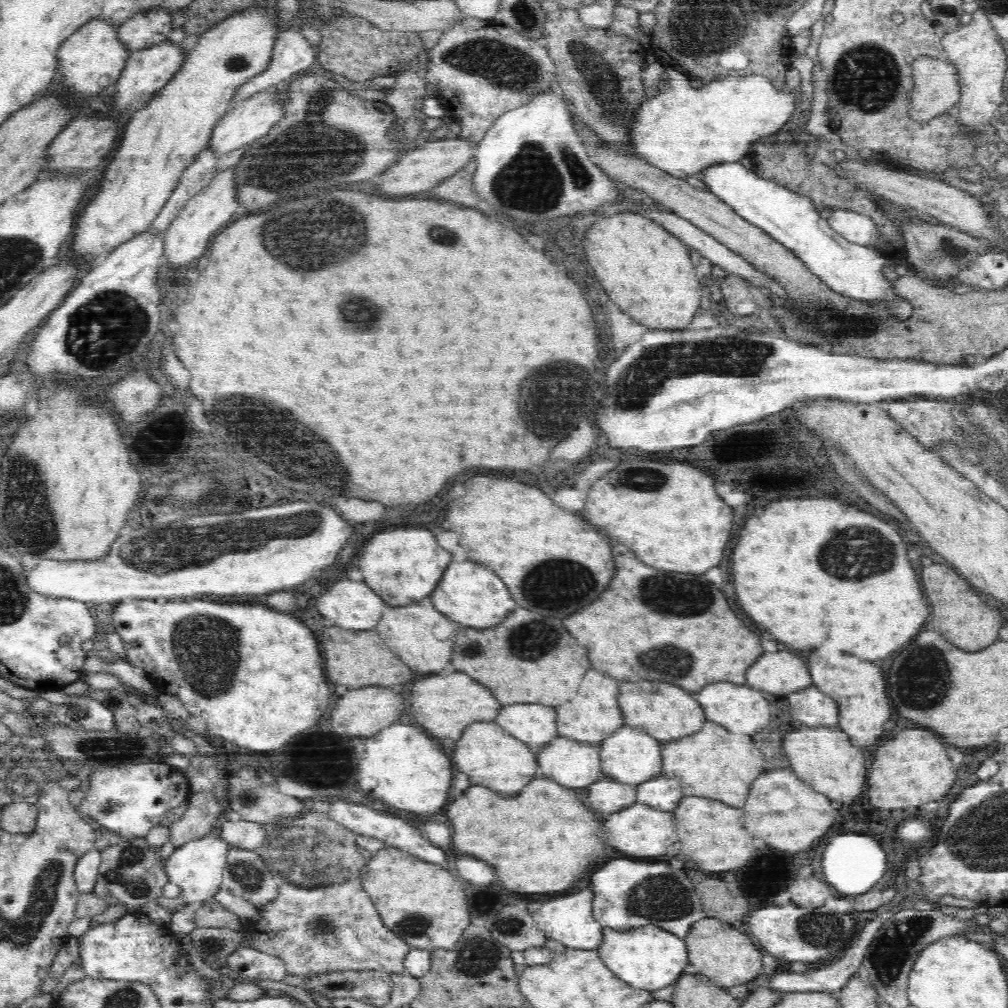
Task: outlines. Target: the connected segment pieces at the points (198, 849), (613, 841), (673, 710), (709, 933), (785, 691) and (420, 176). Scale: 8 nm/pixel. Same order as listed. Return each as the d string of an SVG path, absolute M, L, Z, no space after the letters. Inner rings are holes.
M208 834L175 848L164 868L169 882L178 885L182 892L179 898L173 900L160 896L157 899L158 903L173 913L182 910L186 905L193 905L194 902L204 904L214 899L217 892L223 888L222 876L227 865L229 846L220 837L212 837Z
M638 802L622 812L611 813L604 824L604 828L608 830L610 848L616 848L626 856L638 856L638 858L662 856L674 842L678 842L676 826L672 812L664 812Z
M626 682L618 692L618 705L624 715L624 724L647 732L656 740L666 743L700 732L706 717L702 705L687 690L664 682Z
M705 917L692 925L690 932L685 937L688 960L692 966L696 966L699 972L707 976L710 982L720 988L732 988L738 984L748 984L756 976L763 972L762 954L754 946L752 940L730 928L726 920Z
M792 652L764 654L746 671L747 684L763 691L769 697L786 697L790 692L813 685L806 662L802 662Z
M460 136L444 140L428 141L402 155L392 166L376 177L374 188L382 196L406 198L429 191L442 180L458 172L468 161L473 160L476 144Z

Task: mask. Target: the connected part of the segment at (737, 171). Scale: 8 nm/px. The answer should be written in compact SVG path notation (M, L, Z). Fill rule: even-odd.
M740 161L713 164L701 173L710 193L789 248L834 292L866 303L888 301L890 311L894 311L898 321L905 321L910 316L912 305L905 298L893 294L892 280L882 275L882 268L891 261L874 249L848 242L840 236L820 215L812 199L799 196L769 178L760 177Z

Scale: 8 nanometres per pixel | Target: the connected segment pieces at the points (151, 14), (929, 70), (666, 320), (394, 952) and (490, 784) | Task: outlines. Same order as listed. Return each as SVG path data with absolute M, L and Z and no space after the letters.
M150 8L136 12L117 28L117 37L130 54L154 47L167 40L172 32L171 11L167 8Z
M918 56L913 62L914 88L910 92L910 117L918 122L928 122L935 116L942 115L946 111L953 112L958 100L960 100L960 79L958 71L950 61L937 60L928 56Z
M622 211L611 217L602 214L602 220L596 220L586 230L585 241L586 266L599 281L600 290L604 290L622 312L648 329L682 330L692 322L700 308L701 286L690 261L688 245L678 237L646 215Z
M358 880L312 889L280 882L276 900L259 910L258 922L241 925L240 931L246 933L242 945L281 958L288 975L311 977L345 970L407 973L404 958L411 947L386 927Z
M482 721L470 724L464 729L451 760L456 771L467 774L472 784L484 784L494 792L514 796L537 776L536 753L535 749L508 734L495 721Z

